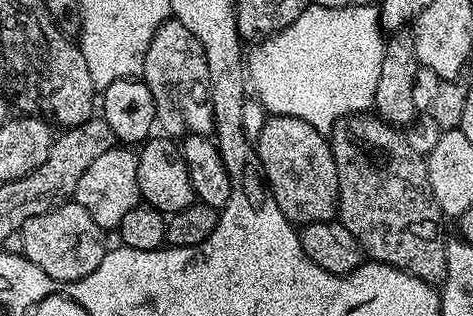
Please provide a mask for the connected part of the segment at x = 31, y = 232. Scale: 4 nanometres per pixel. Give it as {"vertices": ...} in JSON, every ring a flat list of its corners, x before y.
{"vertices":[[68,200,43,215,34,216,24,224,22,234,23,257,37,264,37,268,41,268,45,276,58,282,76,282,89,276,89,272,93,272,97,264,101,264,105,253,105,231,97,224,97,220,93,220,93,216,89,216,89,212,85,212,85,208,81,208,81,204,74,200]]}

